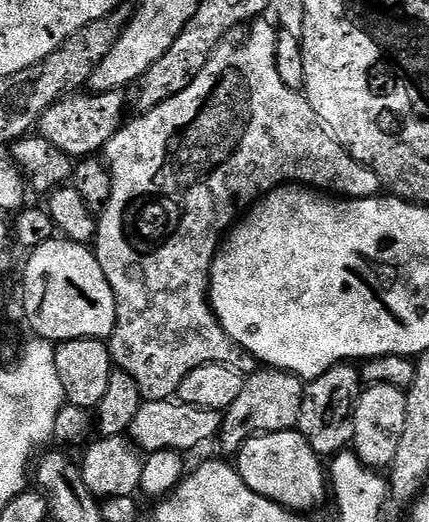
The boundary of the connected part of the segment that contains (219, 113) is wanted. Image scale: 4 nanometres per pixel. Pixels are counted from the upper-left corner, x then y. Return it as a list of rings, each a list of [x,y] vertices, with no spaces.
[[[260,19],[250,22],[249,30],[251,34],[248,35],[244,41],[235,41],[236,39],[228,39],[223,44],[212,51],[209,63],[205,63],[205,67],[193,79],[193,83],[189,83],[189,87],[185,87],[185,91],[181,91],[181,95],[173,95],[173,99],[169,99],[165,103],[161,103],[157,107],[153,107],[148,113],[136,116],[134,119],[128,120],[122,129],[117,131],[117,135],[113,135],[113,139],[109,139],[105,150],[105,161],[111,171],[111,182],[113,183],[113,191],[109,195],[109,203],[98,214],[97,217],[97,256],[101,263],[101,271],[105,271],[105,279],[109,279],[109,287],[113,287],[113,295],[115,296],[115,329],[112,331],[109,338],[109,348],[111,350],[111,360],[115,369],[125,371],[129,375],[133,375],[133,379],[137,379],[137,387],[141,391],[144,401],[166,401],[174,398],[178,394],[181,387],[181,379],[185,379],[185,375],[189,375],[189,371],[193,371],[197,367],[206,365],[209,361],[222,361],[225,365],[236,365],[237,368],[242,369],[244,374],[250,375],[256,372],[257,362],[254,357],[243,352],[243,348],[236,343],[235,340],[226,333],[221,327],[221,323],[217,319],[217,315],[211,309],[211,264],[215,262],[215,254],[219,252],[221,242],[224,240],[225,234],[240,220],[241,215],[246,214],[247,210],[255,204],[261,197],[266,197],[267,194],[279,188],[280,185],[290,185],[298,183],[304,187],[310,187],[316,191],[322,191],[328,195],[334,195],[340,199],[358,199],[361,197],[374,197],[380,192],[381,182],[379,176],[376,175],[372,169],[365,167],[357,159],[353,159],[353,155],[347,150],[347,146],[341,143],[341,139],[337,139],[337,135],[333,135],[333,127],[329,127],[329,123],[325,123],[325,119],[321,119],[321,115],[317,115],[317,111],[313,111],[311,104],[307,102],[306,96],[298,89],[290,89],[285,87],[285,83],[281,83],[281,75],[277,75],[277,55],[275,48],[277,47],[277,39],[279,33],[276,26],[267,19]]]

